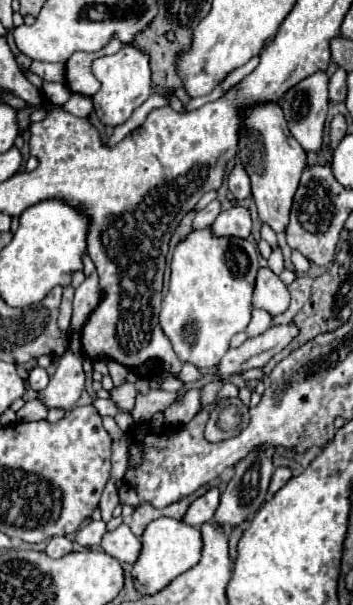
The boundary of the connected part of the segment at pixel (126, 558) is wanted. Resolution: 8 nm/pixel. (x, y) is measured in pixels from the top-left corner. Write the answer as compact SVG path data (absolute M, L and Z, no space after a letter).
M121 523L115 531L107 531L103 535L101 549L123 563L135 563L141 551L141 541L131 533L125 523Z

